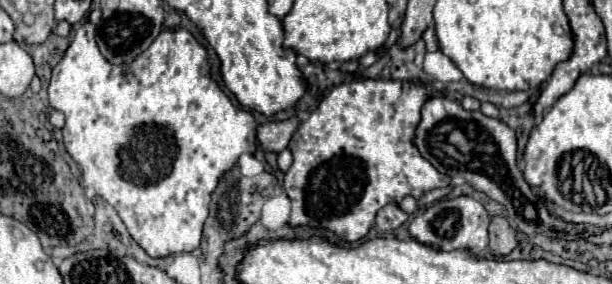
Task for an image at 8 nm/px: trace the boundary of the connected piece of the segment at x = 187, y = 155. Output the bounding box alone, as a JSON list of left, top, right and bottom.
[49,25,255,255]

